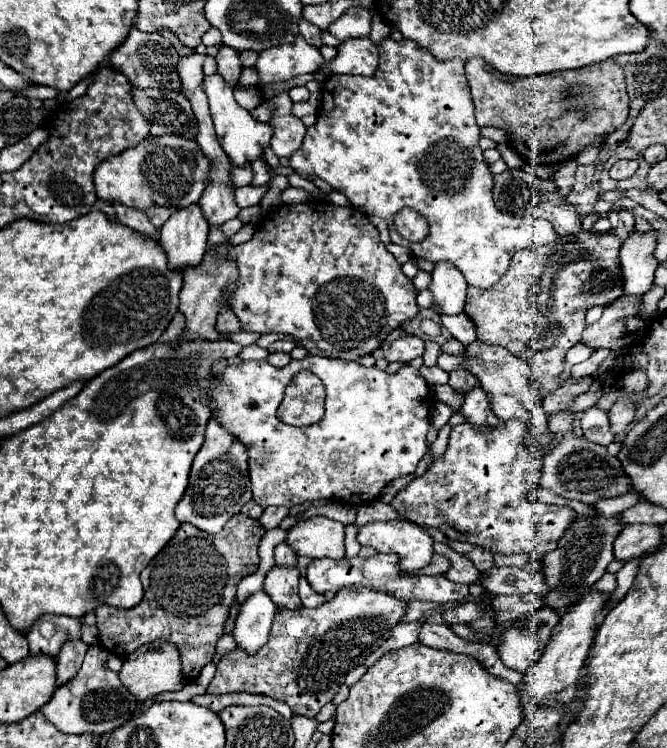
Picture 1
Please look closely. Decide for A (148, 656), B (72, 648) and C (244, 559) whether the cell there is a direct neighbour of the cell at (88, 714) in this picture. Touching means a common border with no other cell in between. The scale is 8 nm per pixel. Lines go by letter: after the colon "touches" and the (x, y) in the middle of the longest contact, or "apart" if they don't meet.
A: touches (127, 688)
B: touches (77, 672)
C: touches (104, 647)

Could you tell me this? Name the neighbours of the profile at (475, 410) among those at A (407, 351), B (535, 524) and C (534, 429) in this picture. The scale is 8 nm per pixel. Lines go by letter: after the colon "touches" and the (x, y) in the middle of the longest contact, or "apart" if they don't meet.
A: apart
B: touches (482, 428)
C: touches (490, 403)

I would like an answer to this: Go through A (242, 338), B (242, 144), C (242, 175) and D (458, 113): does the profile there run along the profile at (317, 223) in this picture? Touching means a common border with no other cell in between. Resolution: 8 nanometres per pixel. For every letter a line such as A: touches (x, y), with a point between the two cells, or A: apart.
A: touches (251, 331)
B: apart
C: apart
D: touches (360, 210)

